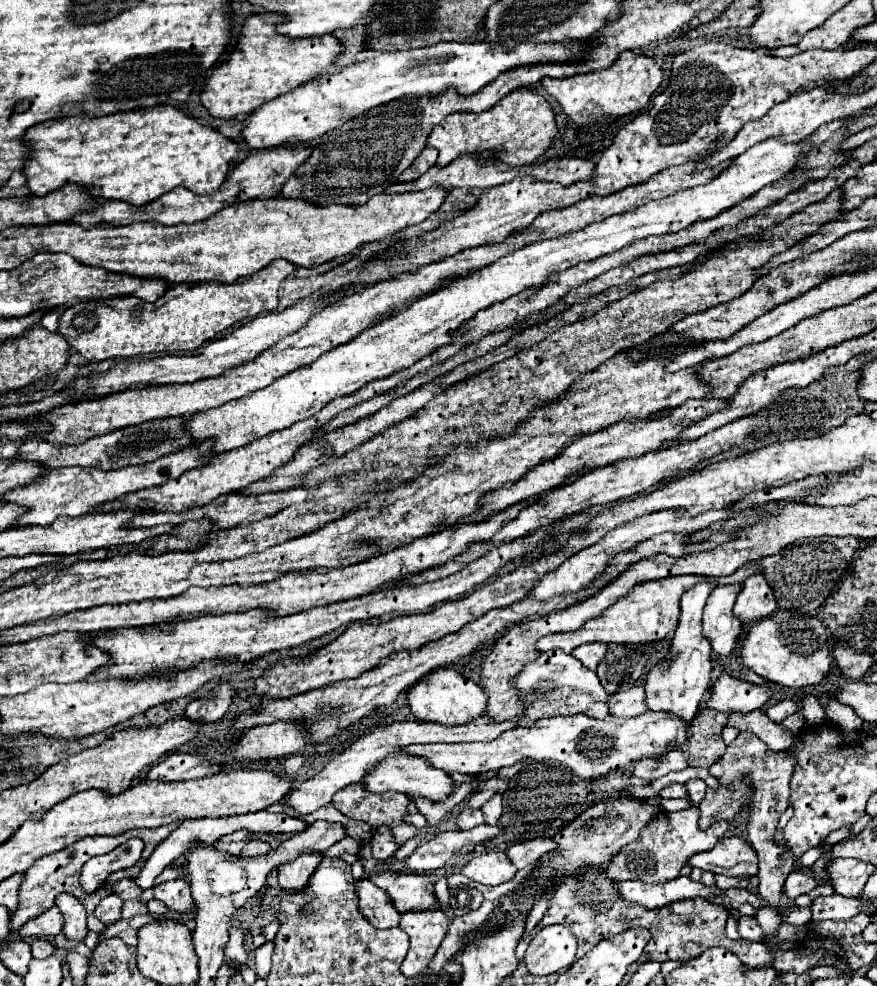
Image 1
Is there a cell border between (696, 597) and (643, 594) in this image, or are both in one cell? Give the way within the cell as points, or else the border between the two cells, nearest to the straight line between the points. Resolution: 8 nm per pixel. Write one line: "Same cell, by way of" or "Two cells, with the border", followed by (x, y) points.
Two cells, with the border (675, 632), (679, 625), (680, 601), (683, 594), (698, 583), (711, 582)

